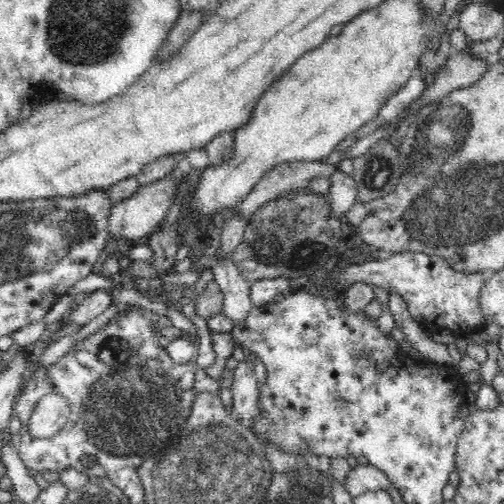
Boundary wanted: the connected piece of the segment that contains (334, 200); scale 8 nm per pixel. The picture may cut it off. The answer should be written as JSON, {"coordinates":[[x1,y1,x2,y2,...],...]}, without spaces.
{"coordinates":[[342,171,334,172,329,179,332,181,332,186,327,198,333,208,333,213,343,218,358,198,356,181,353,176,346,175]]}

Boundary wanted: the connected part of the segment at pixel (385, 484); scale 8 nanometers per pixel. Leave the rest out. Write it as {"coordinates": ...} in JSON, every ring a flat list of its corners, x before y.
{"coordinates":[[372,464,357,465,354,467,344,484,347,492,354,498,358,498,366,492,374,490,387,490,392,486,390,477,380,468,376,468]]}

